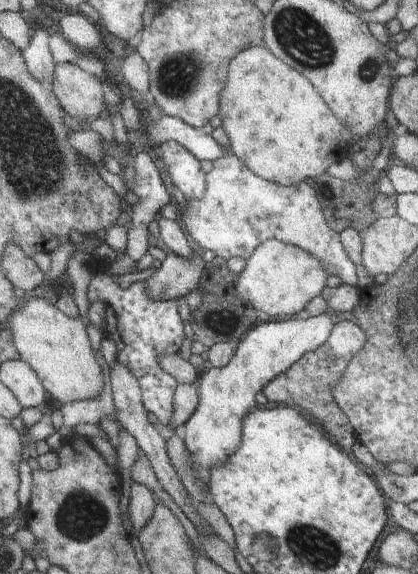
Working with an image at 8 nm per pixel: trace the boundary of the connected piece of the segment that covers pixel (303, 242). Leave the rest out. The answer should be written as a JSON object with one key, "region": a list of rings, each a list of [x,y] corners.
{"region":[[[232,154],[211,162],[213,168],[204,174],[205,191],[199,200],[185,200],[185,210],[177,207],[178,223],[203,251],[211,250],[223,261],[245,258],[253,248],[274,239],[311,254],[325,274],[337,276],[341,285],[357,287],[360,280],[355,264],[341,247],[338,234],[333,232],[321,212],[321,204],[311,187],[303,181],[293,186],[267,182],[247,170]]]}

